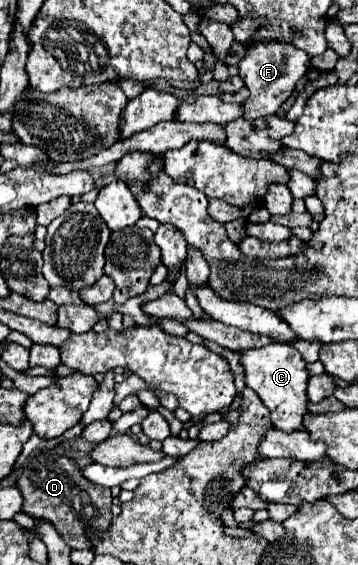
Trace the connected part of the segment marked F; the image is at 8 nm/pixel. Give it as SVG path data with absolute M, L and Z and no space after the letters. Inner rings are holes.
M264 41L248 45L246 57L238 63L238 75L242 77L244 85L250 91L250 99L244 103L244 119L258 119L274 115L280 105L292 95L296 83L304 77L308 71L310 57L288 43L276 43L276 41Z

